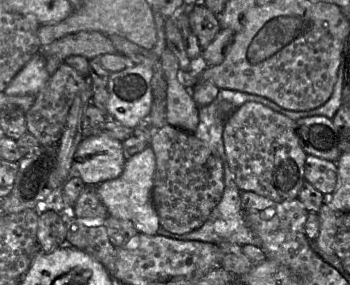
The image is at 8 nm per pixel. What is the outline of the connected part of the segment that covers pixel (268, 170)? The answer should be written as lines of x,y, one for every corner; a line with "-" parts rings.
246,102
234,109
223,129
223,142
227,161
241,191
252,191
275,202
295,199
305,181
306,153
296,133
296,122
284,114
257,103

